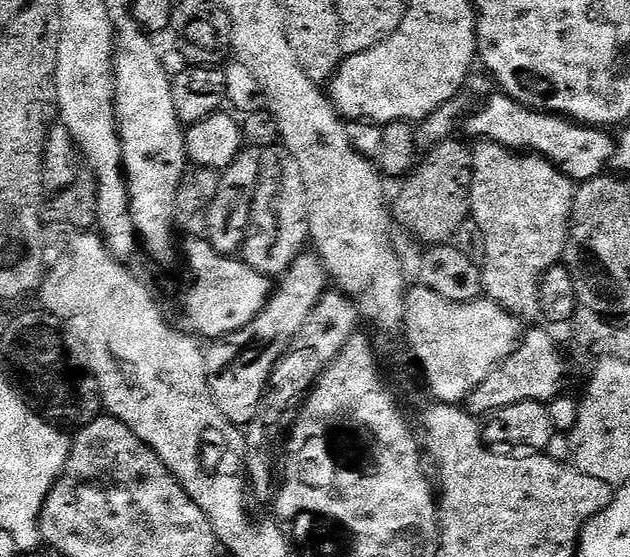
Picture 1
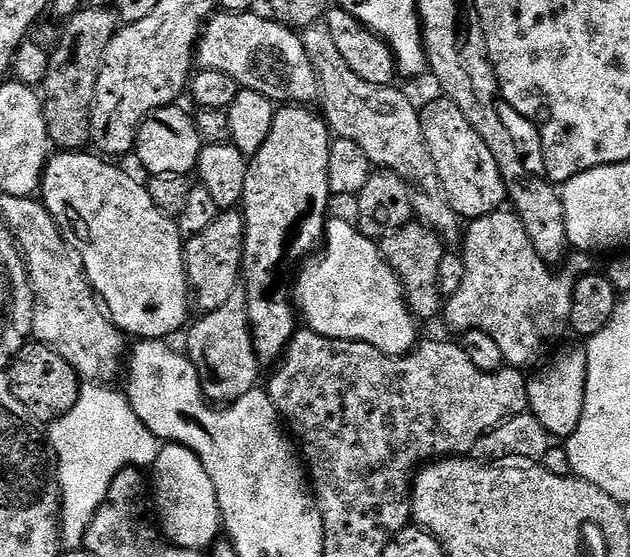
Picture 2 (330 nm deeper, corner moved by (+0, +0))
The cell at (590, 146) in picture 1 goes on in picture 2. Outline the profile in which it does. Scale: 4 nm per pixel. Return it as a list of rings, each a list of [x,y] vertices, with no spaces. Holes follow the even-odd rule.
[[[439,99],[430,101],[425,108],[421,107],[419,113],[428,152],[437,166],[438,178],[450,206],[457,217],[468,222],[501,211],[508,200],[508,192],[499,173],[498,162],[494,154],[490,154],[490,146],[486,146],[474,126],[466,122],[462,110],[458,110],[454,101]]]

